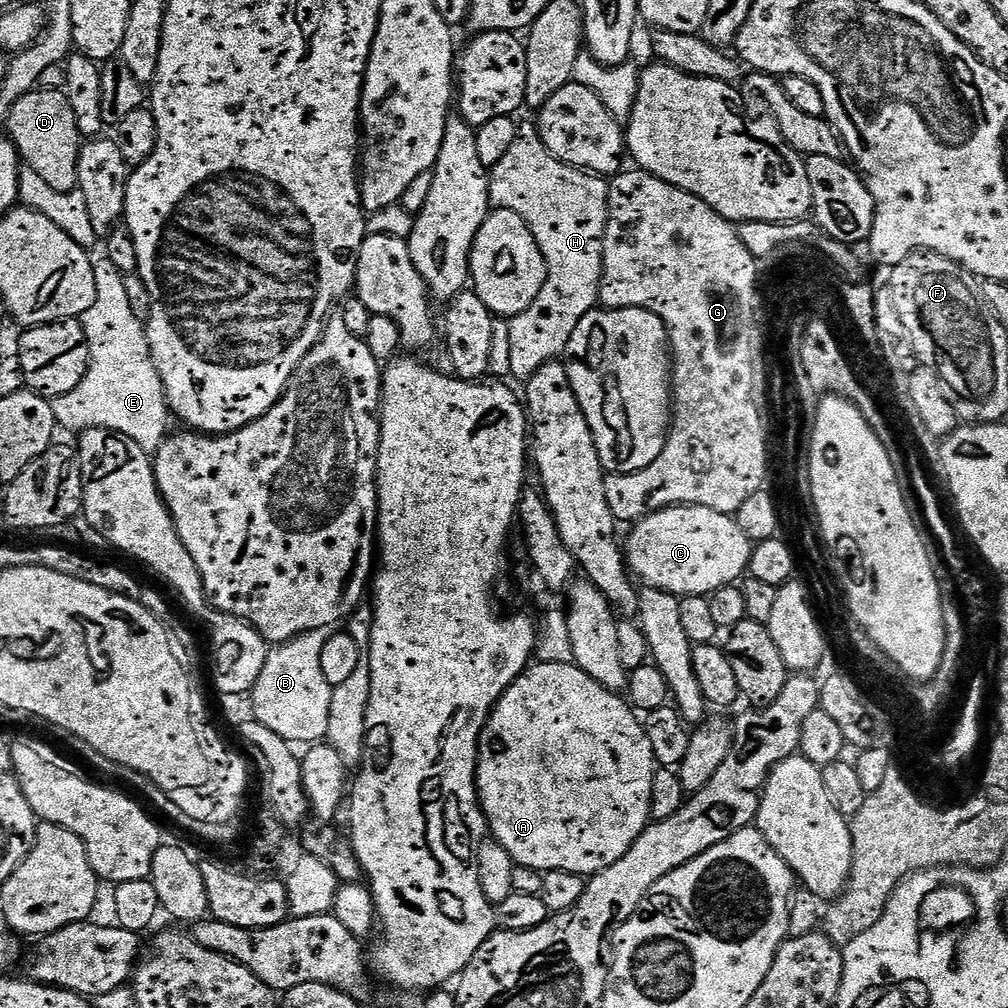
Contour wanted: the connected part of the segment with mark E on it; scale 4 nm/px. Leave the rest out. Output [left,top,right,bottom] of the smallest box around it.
[52,258,170,454]

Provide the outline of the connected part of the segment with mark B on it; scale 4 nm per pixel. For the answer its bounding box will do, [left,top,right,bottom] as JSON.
[252,627,334,746]

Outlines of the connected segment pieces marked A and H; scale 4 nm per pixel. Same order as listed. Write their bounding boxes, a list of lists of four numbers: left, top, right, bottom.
[[476,662,657,878],[488,122,609,382]]

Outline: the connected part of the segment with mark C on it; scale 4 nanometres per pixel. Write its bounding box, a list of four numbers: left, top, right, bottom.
[626,504,753,598]

